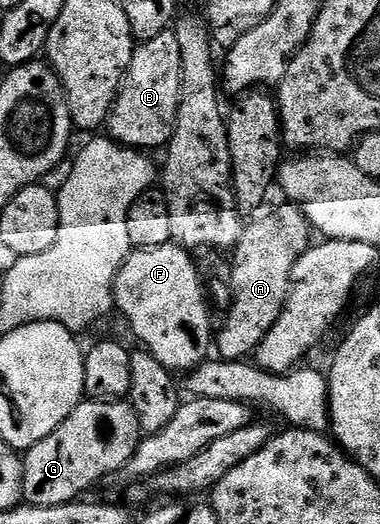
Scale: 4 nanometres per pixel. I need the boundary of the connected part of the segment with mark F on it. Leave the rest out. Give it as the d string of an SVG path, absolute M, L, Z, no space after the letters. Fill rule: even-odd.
M167 244L148 248L135 249L127 253L122 267L113 282L113 305L116 310L130 321L130 330L139 338L141 345L164 364L164 368L171 372L189 372L207 361L212 350L212 330L210 334L210 310L206 307L206 298L198 287L200 270L194 267L191 251L183 250L177 244Z

